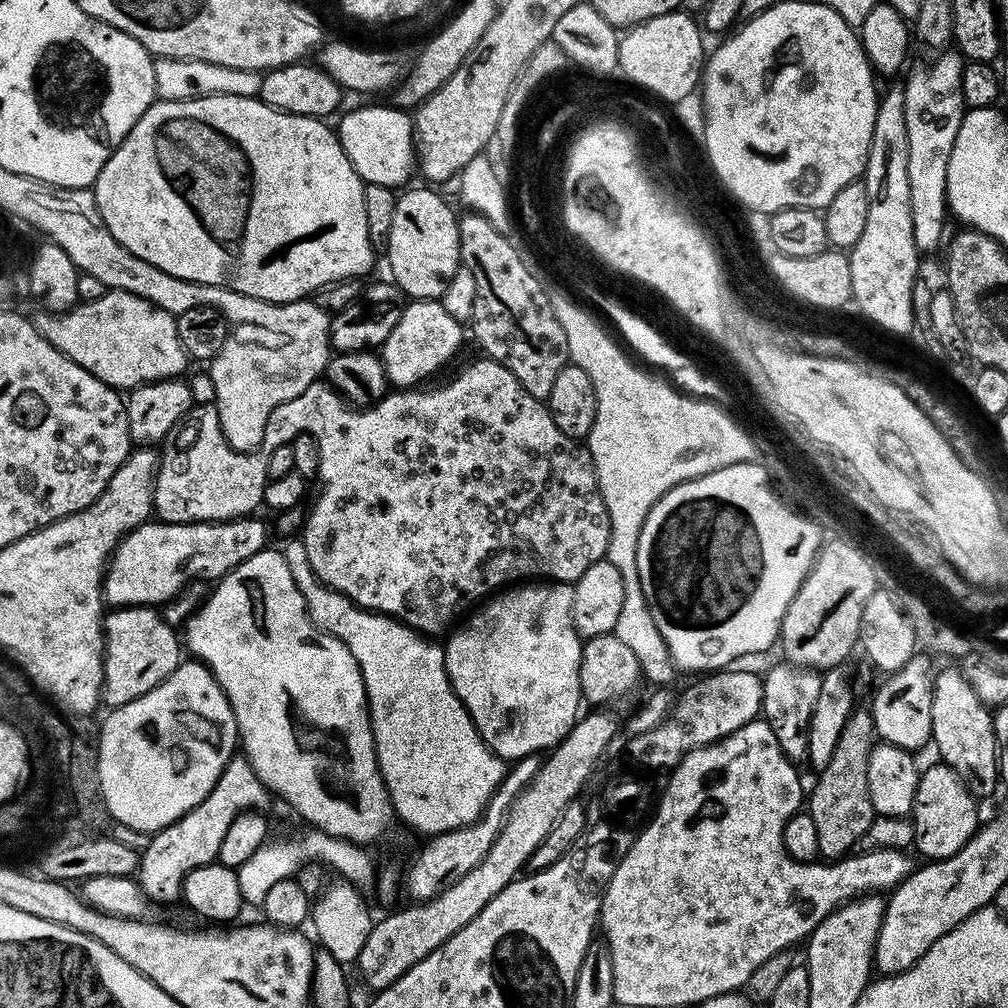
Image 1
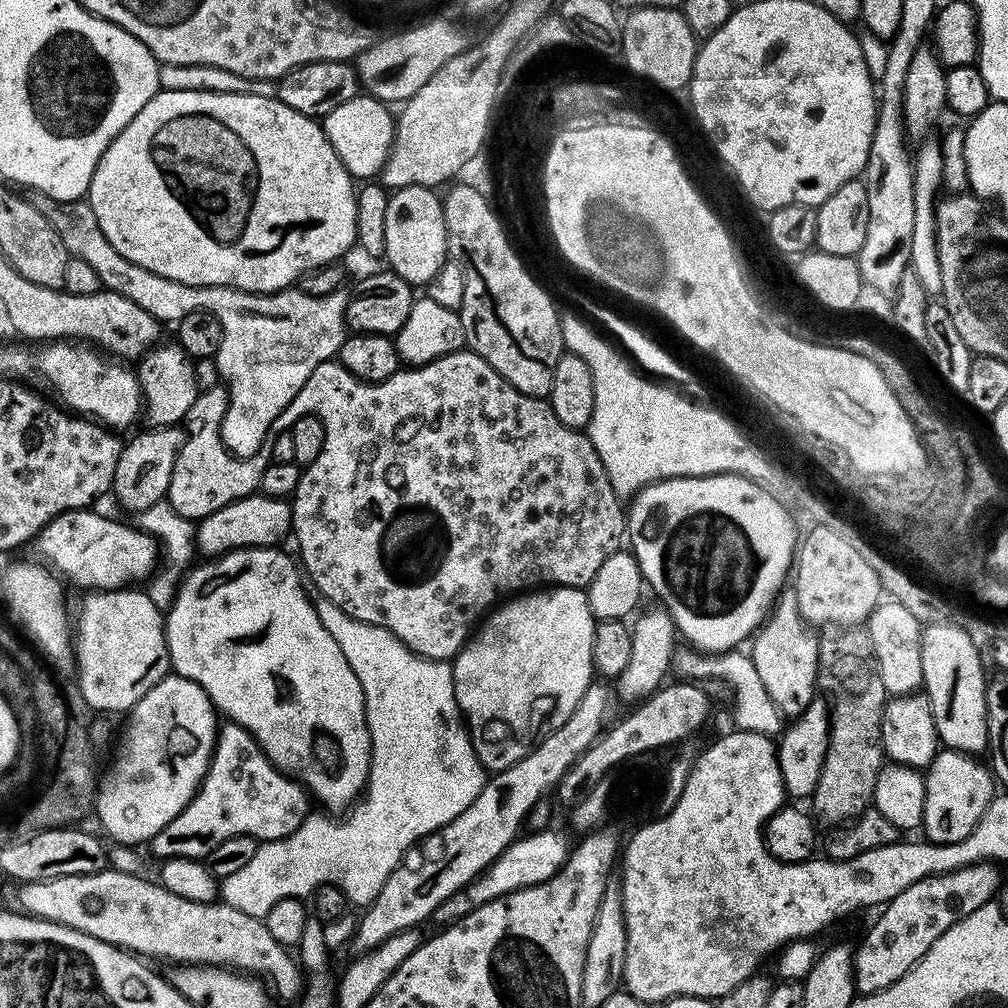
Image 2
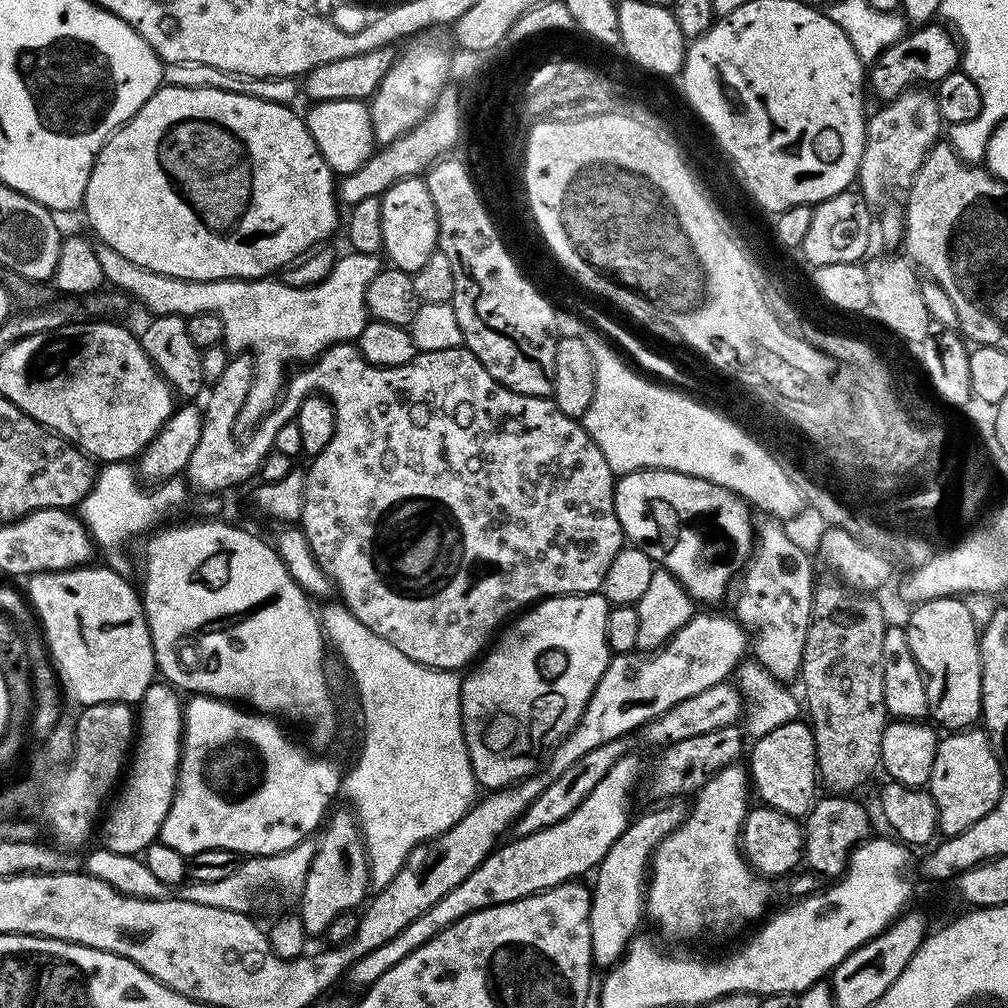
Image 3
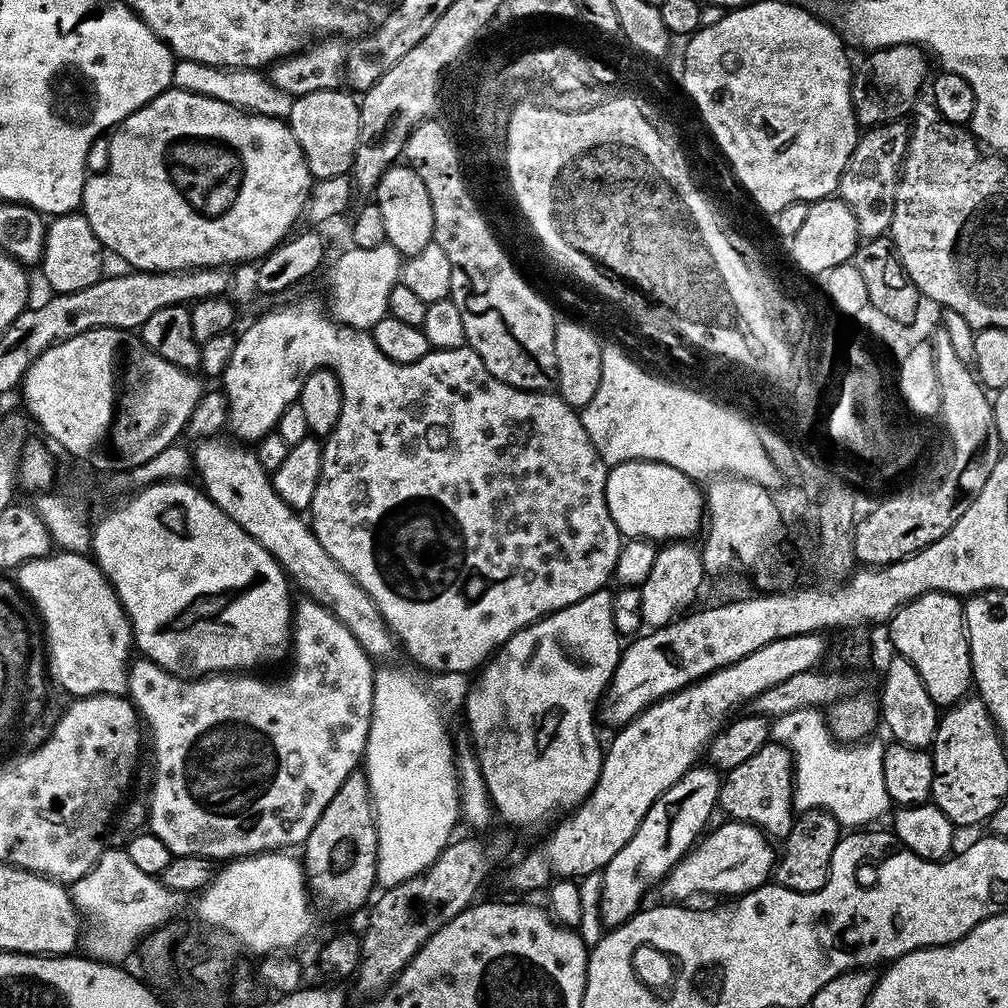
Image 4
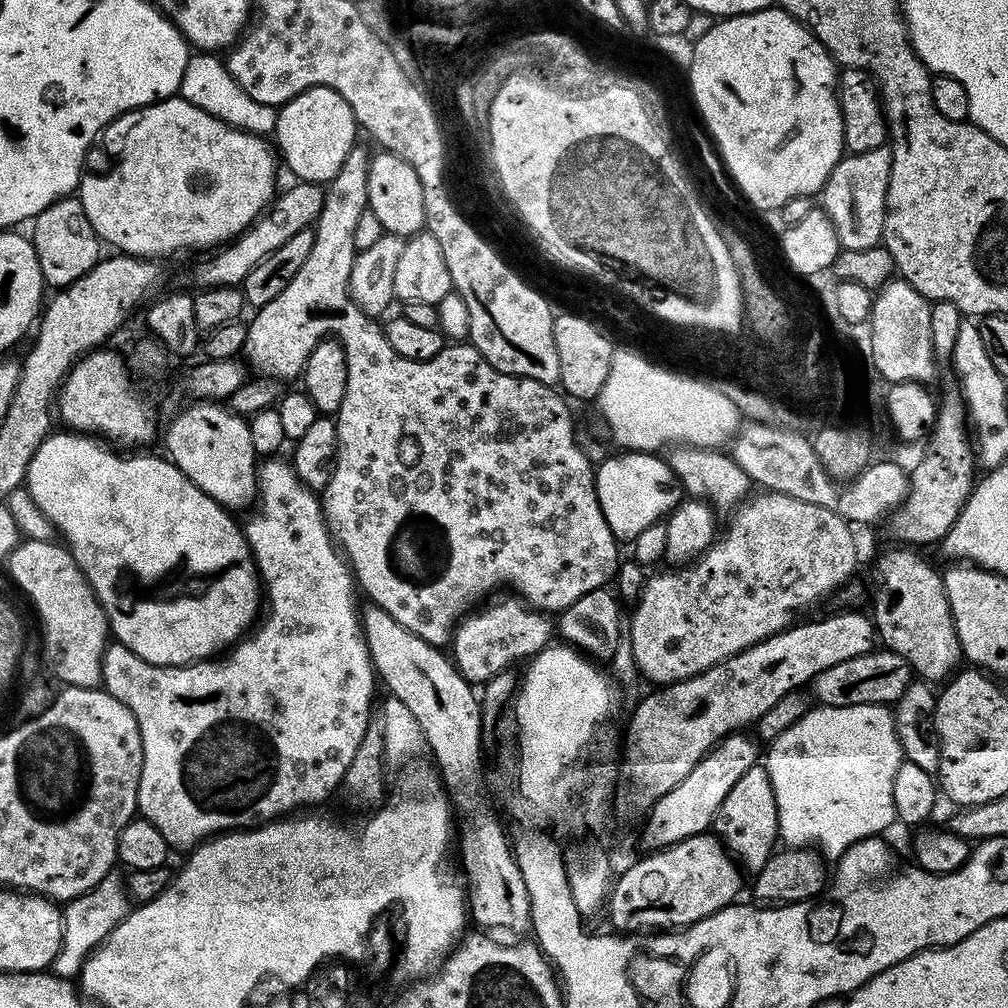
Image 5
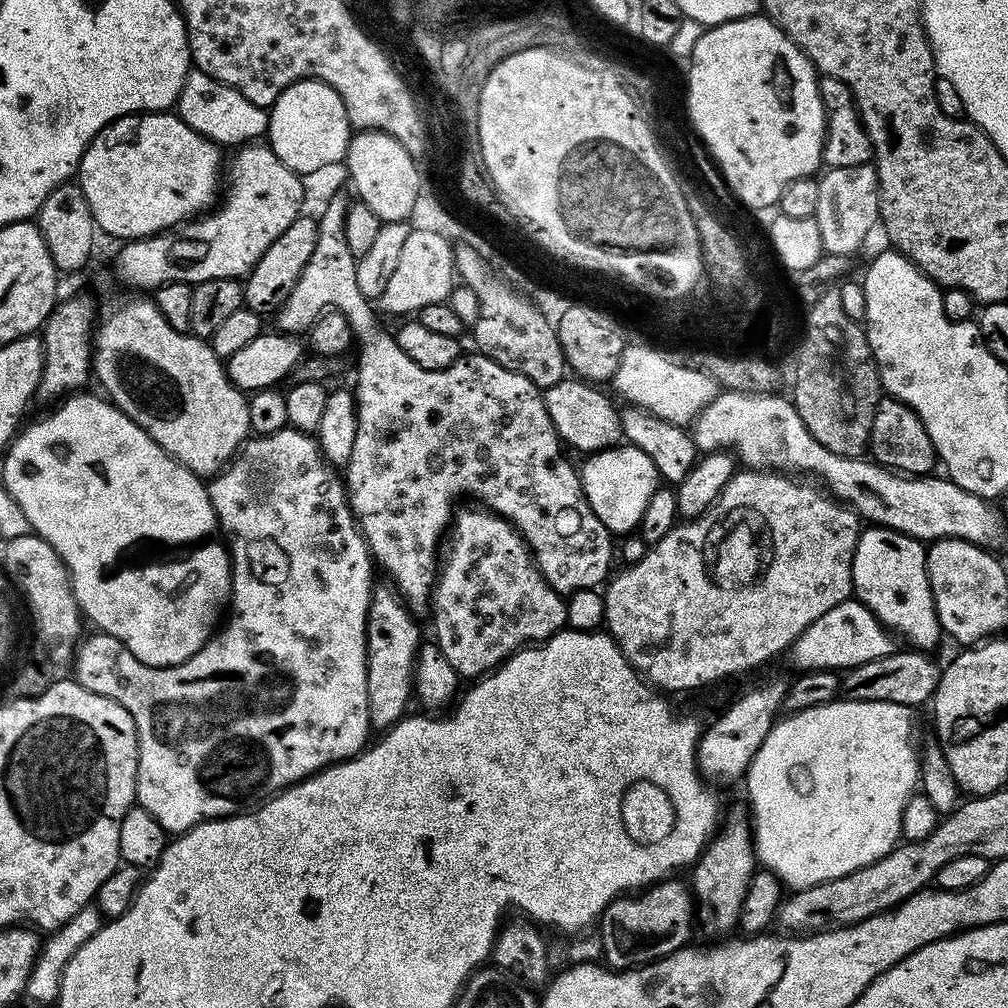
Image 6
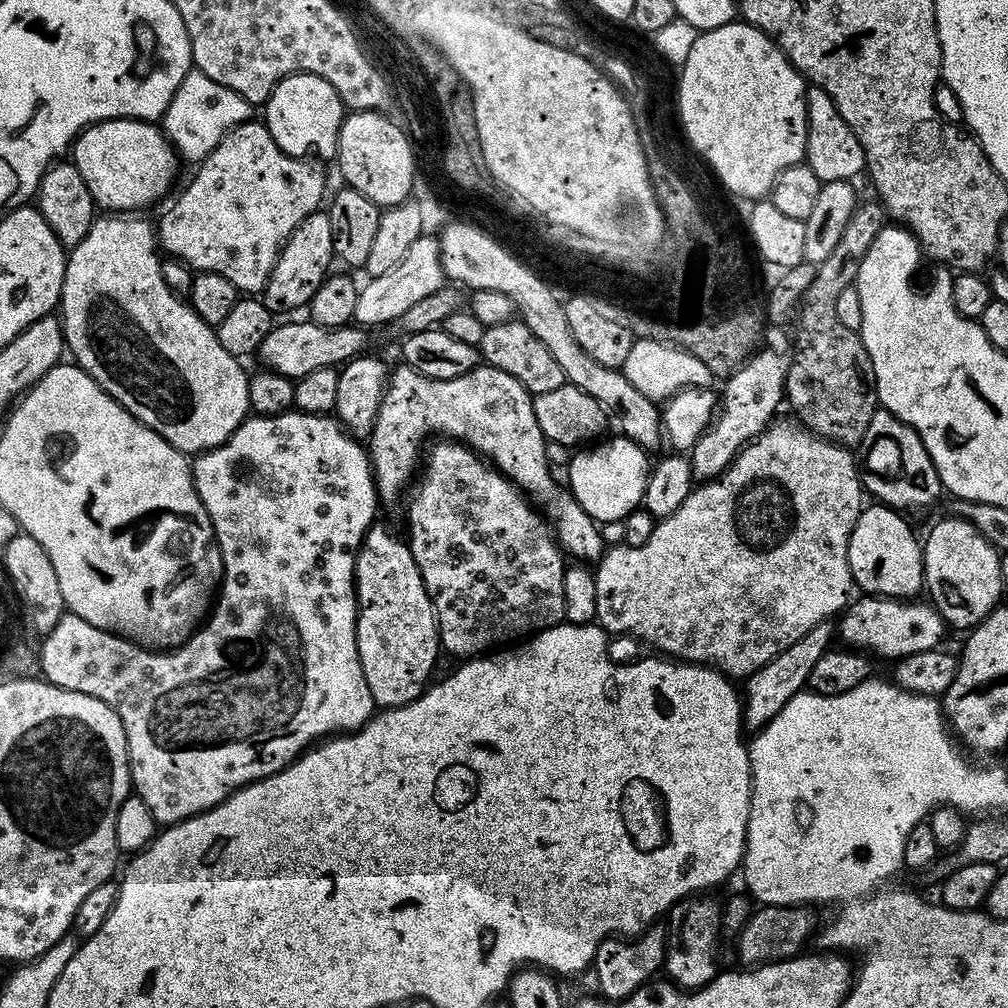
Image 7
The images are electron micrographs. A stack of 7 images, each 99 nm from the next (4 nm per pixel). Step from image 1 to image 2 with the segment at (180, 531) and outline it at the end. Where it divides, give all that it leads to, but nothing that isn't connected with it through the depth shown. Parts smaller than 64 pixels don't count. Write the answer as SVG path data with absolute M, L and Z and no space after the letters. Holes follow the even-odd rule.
M253 494L214 510L205 520L196 524L195 547L205 552L205 557L223 556L239 548L270 548L279 540L289 539L292 532L292 505L287 499L275 500L269 496ZM79 508L78 510L74 510L73 512L63 512L62 514L58 514L58 518L54 518L45 528L42 529L40 533L36 535L34 541L34 549L36 548L36 552L41 561L47 567L51 568L53 573L59 574L69 585L77 584L78 587L84 588L83 590L95 590L98 592L113 592L115 588L123 588L125 586L131 585L132 580L144 580L148 575L151 574L155 568L158 568L158 544L153 537L149 536L147 532L141 530L139 527L133 526L131 528L128 524L119 524L116 520L111 520L108 516L103 516L100 512L92 512L96 510L89 510L88 508Z

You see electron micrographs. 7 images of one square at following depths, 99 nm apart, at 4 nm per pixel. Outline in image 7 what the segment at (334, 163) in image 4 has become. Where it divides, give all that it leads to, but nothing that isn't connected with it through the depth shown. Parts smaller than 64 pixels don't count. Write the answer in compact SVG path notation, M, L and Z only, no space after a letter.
M309 72L288 76L272 88L267 104L263 105L263 123L267 124L274 142L286 154L305 158L337 155L340 147L340 127L346 115L340 95L326 78Z

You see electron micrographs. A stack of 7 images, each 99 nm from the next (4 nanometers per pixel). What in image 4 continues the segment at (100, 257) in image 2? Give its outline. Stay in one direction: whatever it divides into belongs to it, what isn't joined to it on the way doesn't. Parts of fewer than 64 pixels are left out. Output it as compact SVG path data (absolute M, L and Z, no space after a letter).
M369 246L367 250L345 247L346 250L331 264L328 272L328 300L326 307L332 319L351 328L370 330L383 316L388 315L390 290L400 283L402 257L394 246Z

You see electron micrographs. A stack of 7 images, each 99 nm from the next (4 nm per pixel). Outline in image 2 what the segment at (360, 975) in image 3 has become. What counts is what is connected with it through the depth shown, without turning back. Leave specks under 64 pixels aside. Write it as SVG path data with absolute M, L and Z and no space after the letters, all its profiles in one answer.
M549 826L543 830L529 831L527 833L529 836L521 835L468 887L463 888L461 892L455 892L450 898L446 898L446 902L442 902L442 906L438 906L434 910L434 914L430 917L431 923L440 924L436 926L455 924L457 920L486 902L494 902L506 894L514 894L518 890L538 886L542 882L554 878L554 874L568 860L570 851L570 843L568 844L567 838L562 833L555 832L554 828Z

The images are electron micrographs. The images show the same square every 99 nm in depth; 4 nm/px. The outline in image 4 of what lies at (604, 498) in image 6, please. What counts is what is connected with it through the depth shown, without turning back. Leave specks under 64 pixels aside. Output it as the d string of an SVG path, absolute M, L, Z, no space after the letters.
M627 460L621 464L611 465L606 478L606 506L610 510L610 518L618 526L621 537L647 538L653 542L680 542L692 538L696 531L701 531L700 519L706 516L706 496L693 477L682 474L682 470L674 470L674 466L666 466L657 460Z

